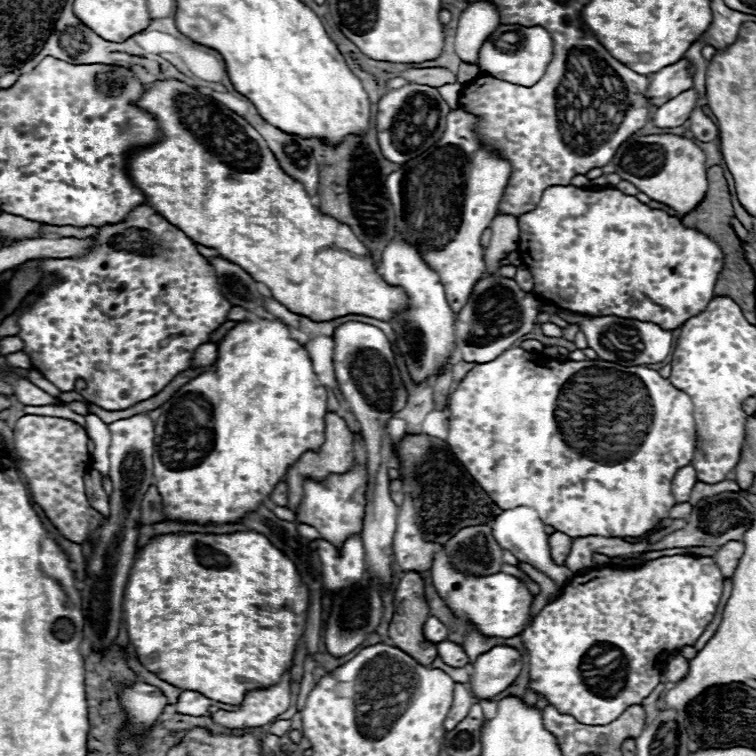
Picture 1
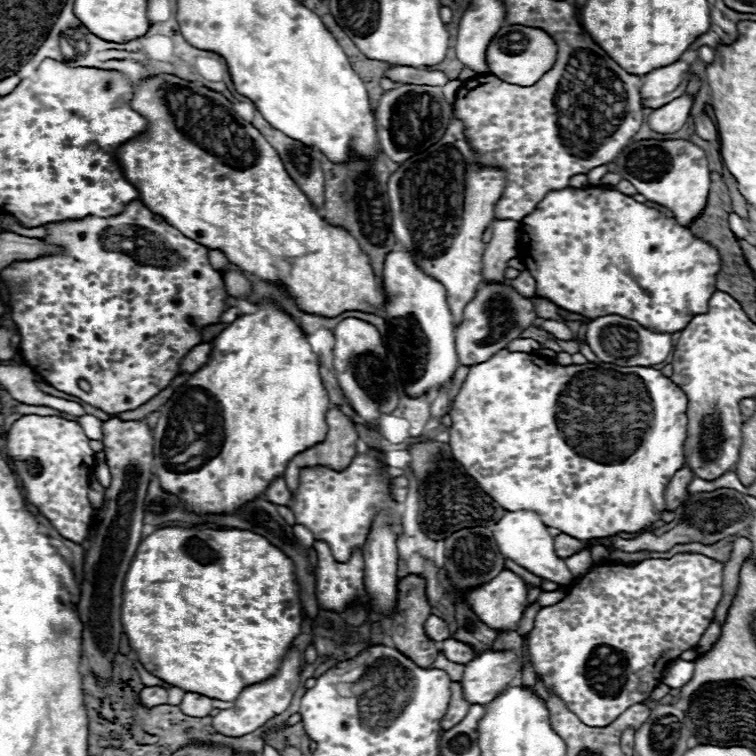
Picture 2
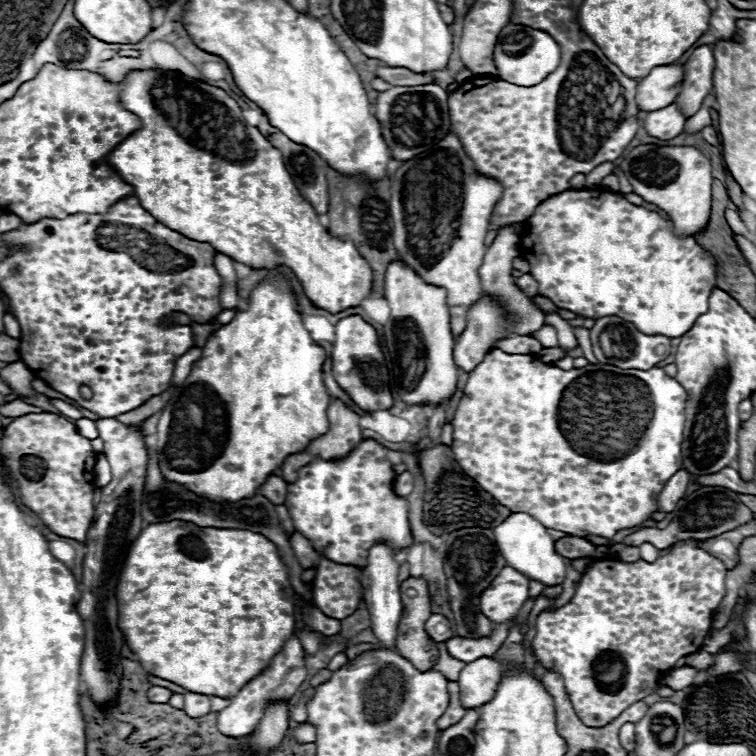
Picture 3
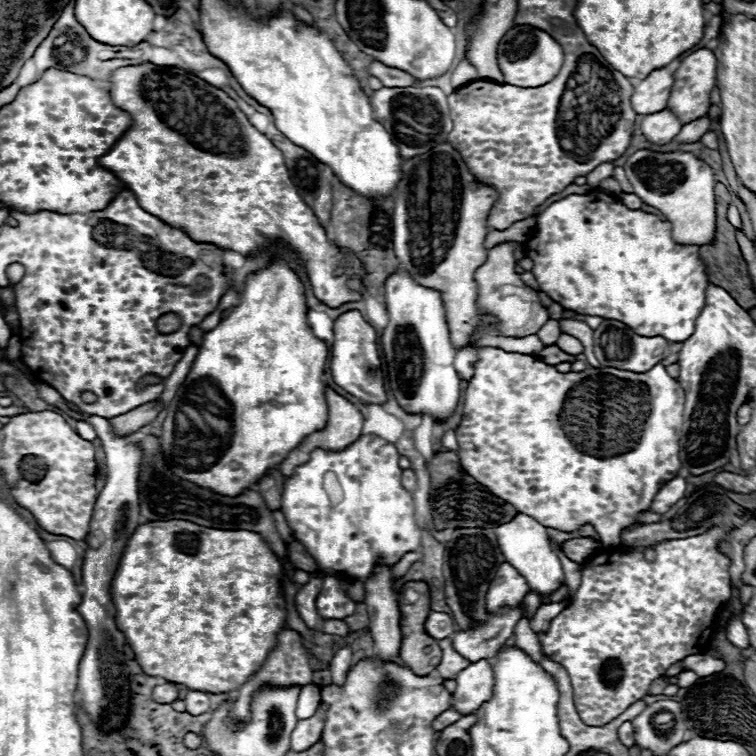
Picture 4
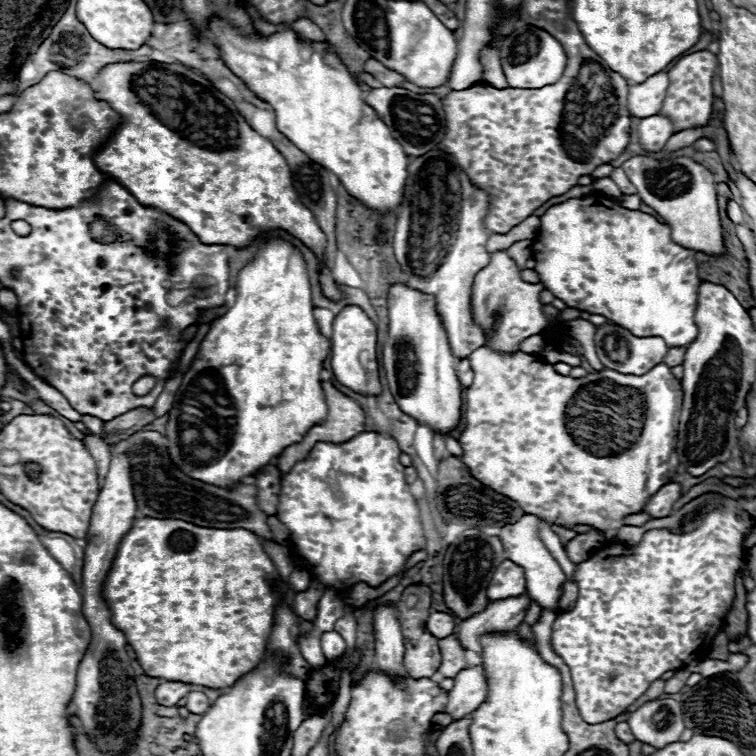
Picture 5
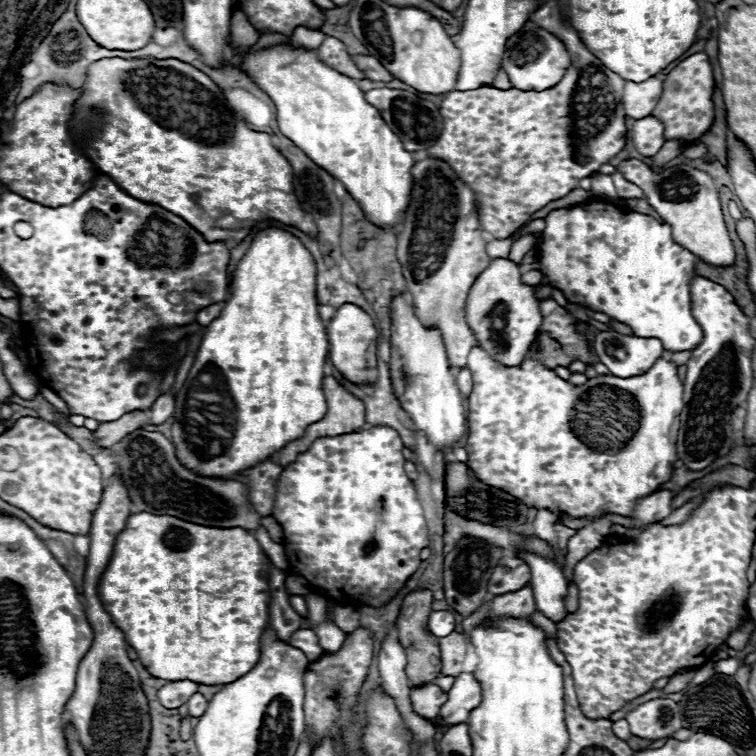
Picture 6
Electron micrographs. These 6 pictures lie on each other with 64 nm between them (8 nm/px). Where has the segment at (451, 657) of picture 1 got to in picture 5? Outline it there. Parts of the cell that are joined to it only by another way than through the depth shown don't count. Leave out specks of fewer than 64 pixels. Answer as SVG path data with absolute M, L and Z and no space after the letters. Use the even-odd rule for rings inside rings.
M524 592L520 596L510 596L504 600L488 602L480 614L466 618L458 626L458 640L466 650L480 654L480 634L492 634L496 630L508 630L508 626L518 626L524 622L526 610L530 606L530 596Z

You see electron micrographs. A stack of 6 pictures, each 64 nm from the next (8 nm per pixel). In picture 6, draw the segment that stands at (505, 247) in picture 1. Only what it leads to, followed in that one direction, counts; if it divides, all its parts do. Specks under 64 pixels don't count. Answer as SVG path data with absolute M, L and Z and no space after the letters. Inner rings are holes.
M506 258L492 260L490 266L474 282L474 286L472 286L470 294L468 294L468 302L466 302L466 324L472 330L472 334L476 336L478 346L484 352L488 352L494 360L502 362L504 366L520 366L522 364L522 360L530 352L530 344L536 340L538 330L542 326L540 302L538 302L538 298L534 294L534 288L522 284L520 276L522 276L522 272L520 272L520 266L516 262L506 260Z

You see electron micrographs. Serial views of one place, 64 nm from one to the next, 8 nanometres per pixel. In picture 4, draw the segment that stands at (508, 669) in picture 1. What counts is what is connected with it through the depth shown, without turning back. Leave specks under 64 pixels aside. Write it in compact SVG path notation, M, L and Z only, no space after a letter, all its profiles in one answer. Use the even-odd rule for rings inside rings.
M478 660L458 672L456 690L452 694L450 706L464 716L476 712L480 704L488 702L490 696L492 696L492 668L488 660Z

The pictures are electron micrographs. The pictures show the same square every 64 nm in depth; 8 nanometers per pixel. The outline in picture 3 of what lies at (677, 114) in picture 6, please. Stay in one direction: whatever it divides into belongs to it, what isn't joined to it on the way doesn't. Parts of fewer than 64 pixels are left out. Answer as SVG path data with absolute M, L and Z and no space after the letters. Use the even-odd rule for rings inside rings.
M700 46L692 52L688 62L684 64L684 80L680 82L680 94L674 104L682 110L686 118L694 116L708 92L712 90L712 72L714 70L714 54L708 46Z

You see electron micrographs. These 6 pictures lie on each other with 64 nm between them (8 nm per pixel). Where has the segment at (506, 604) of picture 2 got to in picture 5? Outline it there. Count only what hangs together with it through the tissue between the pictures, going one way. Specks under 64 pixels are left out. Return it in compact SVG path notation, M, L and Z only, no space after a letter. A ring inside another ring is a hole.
M504 560L496 568L496 574L492 576L492 582L488 586L488 600L510 598L510 596L524 594L524 592L526 592L524 568L514 564L512 560Z

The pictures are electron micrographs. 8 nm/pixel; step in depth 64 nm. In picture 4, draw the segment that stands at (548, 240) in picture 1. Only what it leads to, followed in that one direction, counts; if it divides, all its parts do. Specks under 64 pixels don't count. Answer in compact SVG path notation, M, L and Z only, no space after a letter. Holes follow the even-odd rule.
M594 190L588 194L570 194L538 214L532 238L524 242L524 252L534 262L532 274L538 280L540 292L546 292L566 310L618 320L640 336L660 334L672 344L684 342L694 334L694 322L704 308L708 276L700 262L698 246L676 244L670 230L670 222L642 210L630 210L614 196Z

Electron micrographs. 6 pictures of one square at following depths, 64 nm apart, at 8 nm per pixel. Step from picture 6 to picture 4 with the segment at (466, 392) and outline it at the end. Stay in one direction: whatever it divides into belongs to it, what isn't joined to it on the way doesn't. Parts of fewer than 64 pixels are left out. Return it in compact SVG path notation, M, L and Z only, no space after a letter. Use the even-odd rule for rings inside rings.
M480 346L456 350L456 372L466 382L472 378L472 370L474 370L474 362L476 362L476 352L478 350L480 350Z

